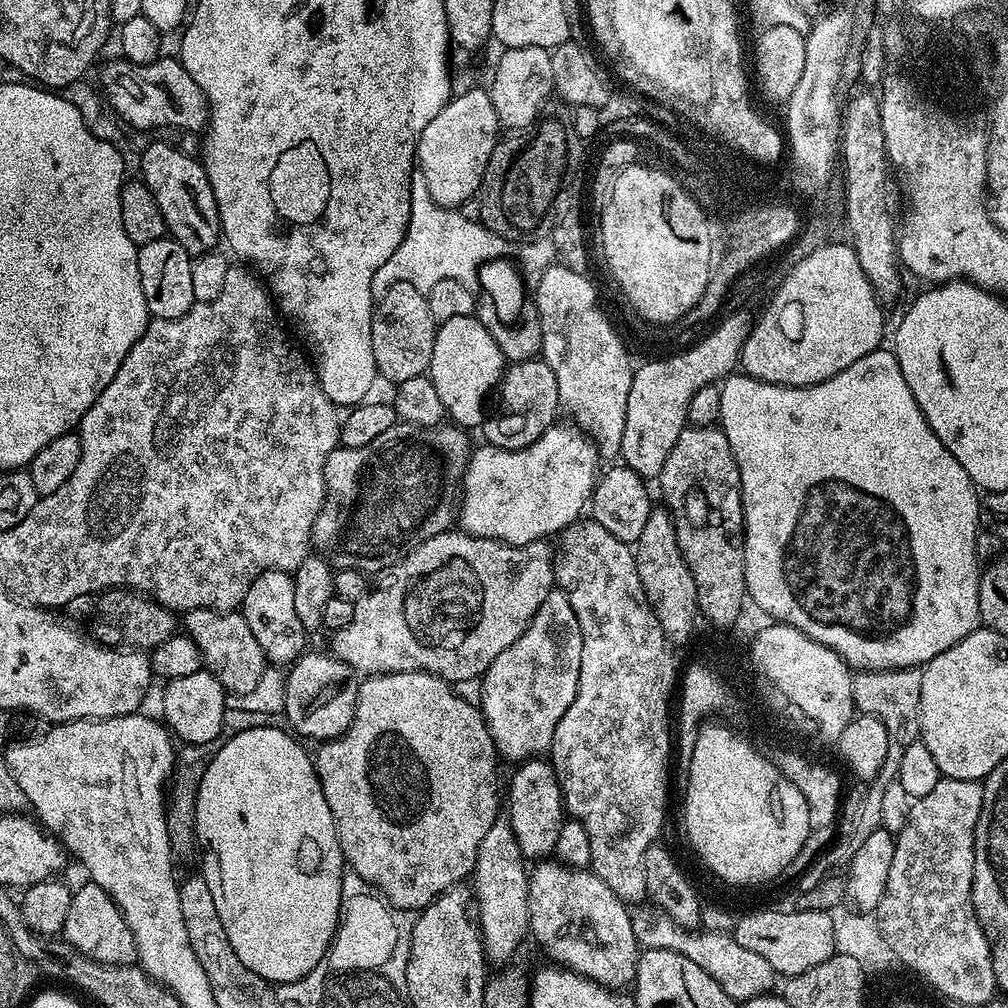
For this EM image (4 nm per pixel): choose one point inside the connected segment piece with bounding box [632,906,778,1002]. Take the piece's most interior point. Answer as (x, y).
(744, 975)

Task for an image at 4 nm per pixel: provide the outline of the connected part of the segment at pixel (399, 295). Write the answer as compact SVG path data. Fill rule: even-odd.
M398 282L375 301L372 313L372 345L376 371L381 377L392 380L393 385L406 382L406 378L425 375L434 354L436 319L430 314L425 293L419 292L410 282Z

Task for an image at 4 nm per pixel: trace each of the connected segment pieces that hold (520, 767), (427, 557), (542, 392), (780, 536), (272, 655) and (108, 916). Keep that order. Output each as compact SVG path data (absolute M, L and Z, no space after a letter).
M531 758L515 765L516 773L506 784L506 818L518 838L525 858L548 858L555 853L558 830L564 825L564 795L551 763L544 758Z
M463 530L437 532L431 538L432 541L429 539L427 542L421 543L418 550L401 555L391 564L386 564L379 569L378 575L375 577L377 580L374 580L374 583L369 587L368 593L360 600L355 601L354 618L350 618L350 626L338 630L331 637L333 639L332 645L330 645L332 655L349 664L353 673L429 672L449 682L472 680L475 676L476 679L483 677L490 662L494 662L494 658L498 658L498 654L502 654L502 650L506 650L506 646L513 644L524 633L528 621L535 616L542 606L542 602L546 602L546 598L554 590L554 548L552 552L551 546L548 545L551 543L544 540L535 540L529 544L505 544L502 540L488 540L484 536L472 536Z
M542 358L518 360L507 365L498 385L500 409L489 415L482 425L482 433L493 448L519 450L530 446L551 424L557 423L556 412L561 411L558 378Z
M877 350L866 354L862 358L858 358L858 362L854 362L854 366L846 366L846 370L842 370L834 378L821 384L811 384L808 388L788 388L784 384L767 384L766 381L755 380L747 374L729 375L719 385L720 419L718 424L724 429L732 452L736 455L738 470L740 471L740 493L744 499L744 587L747 595L750 597L751 603L753 600L768 615L768 618L794 626L798 630L802 630L802 634L814 638L814 642L822 642L822 646L833 648L849 666L856 670L923 666L938 654L950 650L950 646L954 646L962 638L966 638L971 632L975 632L977 628L981 627L980 611L978 610L978 586L980 585L982 564L976 561L976 524L978 528L978 521L982 516L982 500L976 497L978 489L972 483L970 474L966 474L966 470L962 470L962 466L958 466L958 458L954 458L954 454L950 454L950 450L946 450L946 446L942 446L942 442L934 434L934 430L930 430L918 402L914 402L914 394L910 394L910 386L906 386L906 378L902 378L902 370L896 361L895 351L884 351Z
M269 568L268 571L252 577L252 585L244 596L242 611L246 626L250 626L254 639L262 646L267 659L273 665L288 666L300 659L306 648L306 630L294 610L294 582L289 573Z
M85 882L79 889L72 893L70 910L66 910L66 922L62 933L67 947L75 948L84 956L97 960L99 964L136 964L136 939L126 922L126 918L120 912L120 908L102 890L102 886Z

